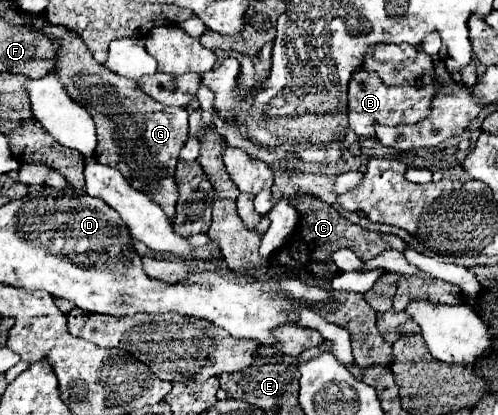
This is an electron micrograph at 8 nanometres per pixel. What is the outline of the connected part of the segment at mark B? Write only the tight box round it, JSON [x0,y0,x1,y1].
[349,70,435,138]

